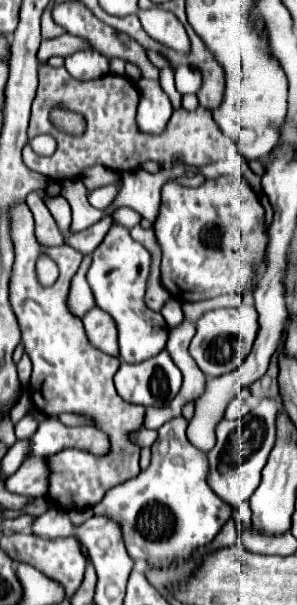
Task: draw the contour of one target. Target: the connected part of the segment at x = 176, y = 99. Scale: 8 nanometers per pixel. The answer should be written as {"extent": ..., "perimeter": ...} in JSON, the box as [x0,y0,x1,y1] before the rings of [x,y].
{"extent":[158,67,182,109],"perimeter":[[[162,67],[158,81],[160,81],[160,87],[166,91],[166,95],[170,97],[174,109],[180,109],[180,99],[182,97],[180,97],[180,93],[174,87],[174,67]]]}

